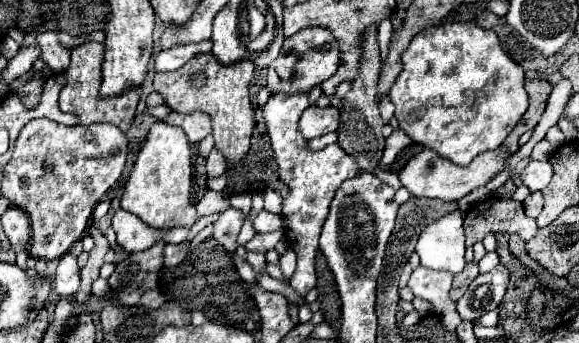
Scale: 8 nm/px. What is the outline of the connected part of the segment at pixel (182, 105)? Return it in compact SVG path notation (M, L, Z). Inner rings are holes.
M211 52L195 56L183 68L173 74L155 74L153 88L165 100L165 104L175 112L207 112L213 120L213 138L215 146L223 152L227 162L241 160L249 150L249 140L253 132L253 108L249 102L249 82L253 76L253 62L251 60L237 60L233 64L221 64ZM193 72L207 74L207 86L195 88L189 84L189 76Z

